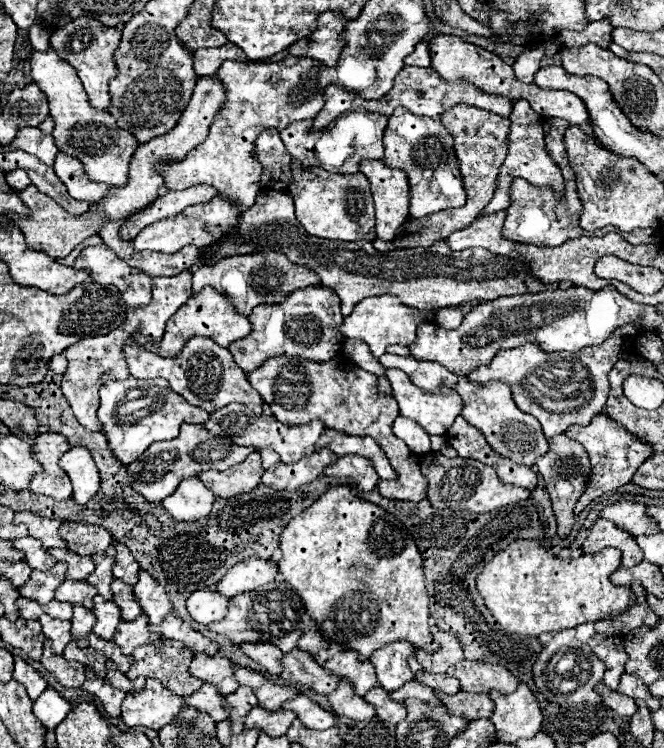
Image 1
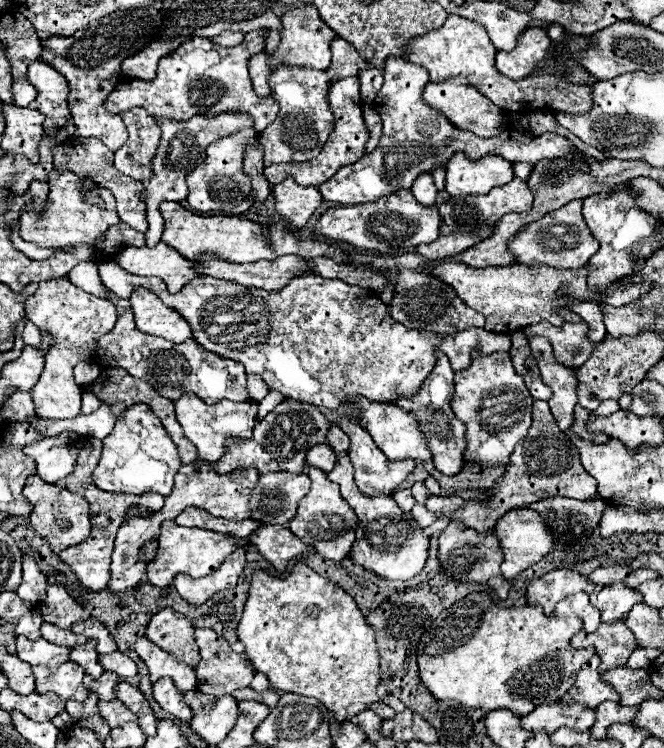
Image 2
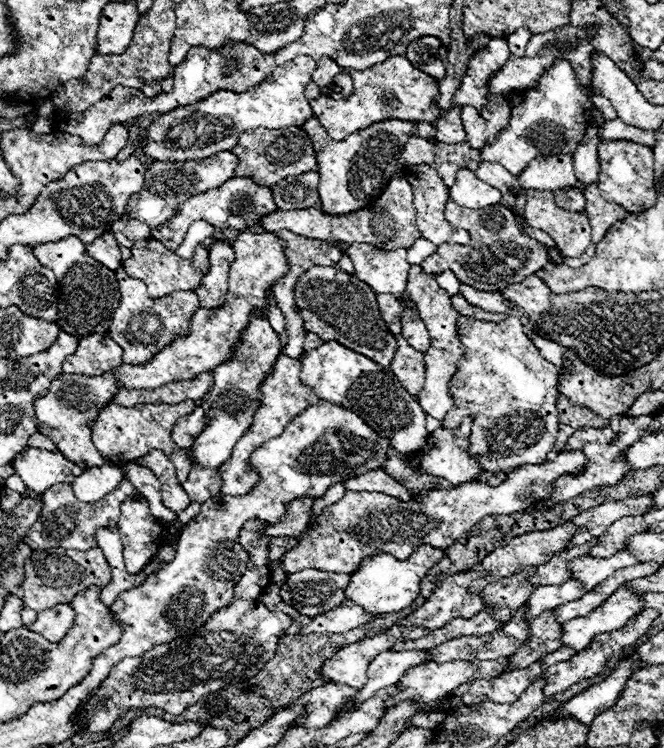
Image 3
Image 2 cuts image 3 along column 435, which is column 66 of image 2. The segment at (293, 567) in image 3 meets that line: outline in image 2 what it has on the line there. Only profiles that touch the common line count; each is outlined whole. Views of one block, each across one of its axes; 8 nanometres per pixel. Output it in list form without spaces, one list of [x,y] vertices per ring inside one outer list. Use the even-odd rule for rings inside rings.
[[[30,476],[26,480],[24,496],[34,506],[34,510],[30,514],[30,526],[34,528],[34,532],[38,536],[42,536],[50,544],[52,552],[60,552],[68,546],[74,546],[88,536],[88,532],[90,532],[88,502],[82,496],[72,494],[72,492],[68,492],[56,484],[48,484],[44,480],[38,480],[38,476]]]

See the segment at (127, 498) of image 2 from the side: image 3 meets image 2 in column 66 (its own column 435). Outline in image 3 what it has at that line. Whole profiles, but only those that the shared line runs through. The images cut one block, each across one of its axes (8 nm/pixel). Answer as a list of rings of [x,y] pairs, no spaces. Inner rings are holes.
[[[410,454],[406,458],[398,458],[398,456],[388,458],[384,470],[390,478],[394,478],[404,488],[408,488],[412,498],[418,498],[420,494],[426,494],[426,492],[434,490],[438,486],[438,480],[440,480],[438,476],[420,472],[418,458],[414,454]],[[428,544],[416,548],[408,560],[396,560],[394,556],[372,556],[366,558],[350,578],[346,598],[360,604],[366,612],[398,612],[410,606],[420,596],[420,582],[432,566],[436,566],[446,554],[446,548],[432,548]]]

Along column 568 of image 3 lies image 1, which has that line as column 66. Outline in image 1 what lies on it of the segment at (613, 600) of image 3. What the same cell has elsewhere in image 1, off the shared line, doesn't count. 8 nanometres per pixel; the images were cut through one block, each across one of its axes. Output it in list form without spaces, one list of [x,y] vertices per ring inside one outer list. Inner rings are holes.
[[[40,616],[38,618],[42,624],[42,630],[46,634],[46,638],[52,640],[52,652],[54,654],[62,654],[66,644],[72,642],[72,630],[70,630],[70,622],[68,620],[58,620],[52,616]]]

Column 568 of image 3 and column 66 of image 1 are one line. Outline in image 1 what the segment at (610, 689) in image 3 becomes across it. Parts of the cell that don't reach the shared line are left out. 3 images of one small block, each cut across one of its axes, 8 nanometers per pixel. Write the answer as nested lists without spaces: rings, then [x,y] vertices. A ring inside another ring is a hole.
[[[46,688],[38,700],[34,700],[34,714],[36,718],[48,728],[54,730],[72,710],[70,702],[64,700],[54,688]]]

